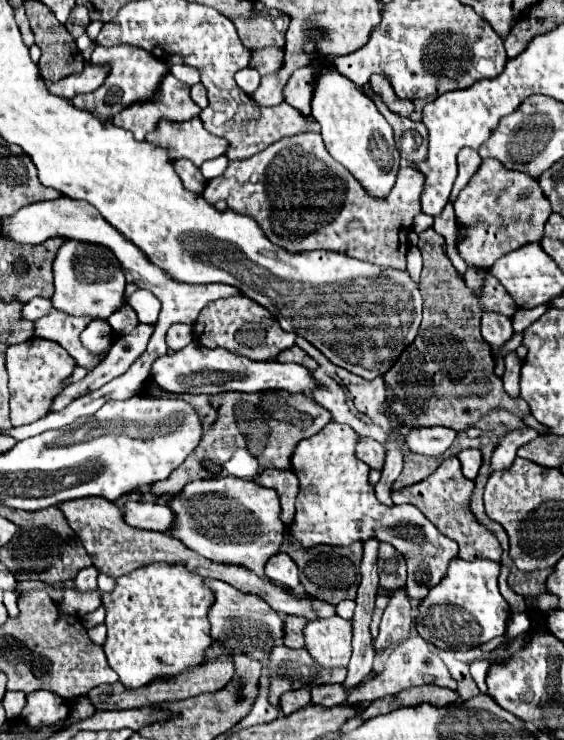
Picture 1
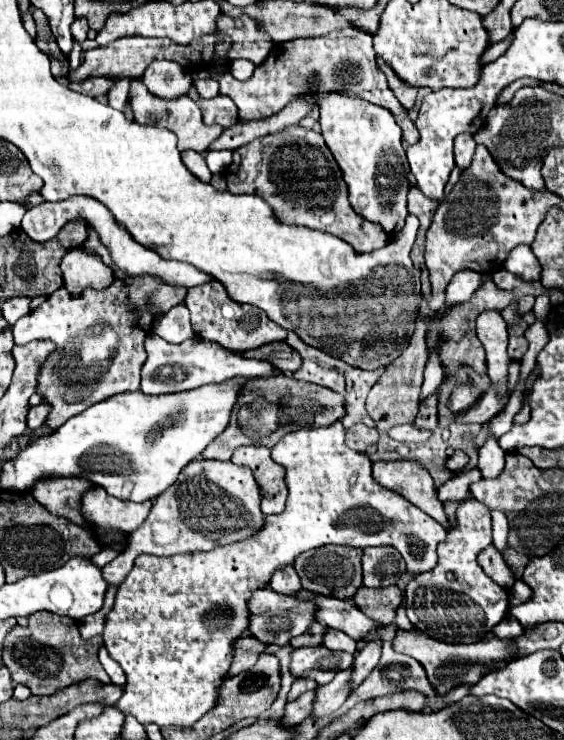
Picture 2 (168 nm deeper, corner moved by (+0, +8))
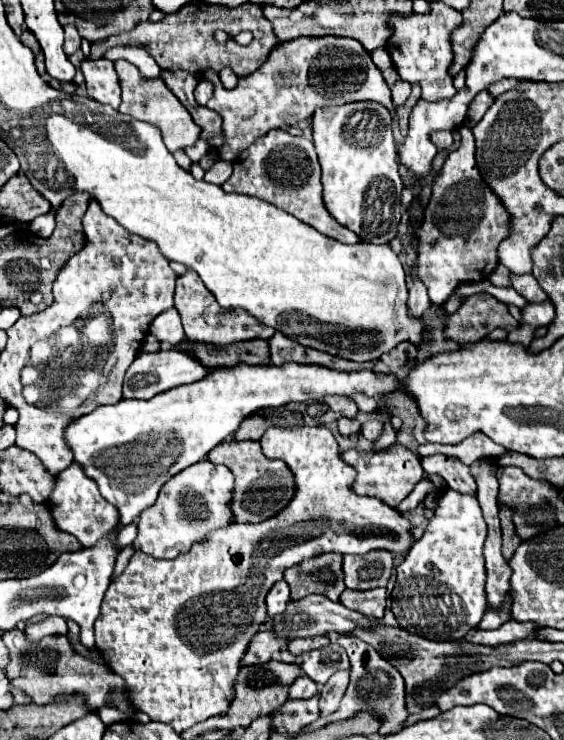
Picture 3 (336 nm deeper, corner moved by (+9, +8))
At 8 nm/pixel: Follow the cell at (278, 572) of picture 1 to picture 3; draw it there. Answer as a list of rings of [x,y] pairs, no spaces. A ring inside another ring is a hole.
[[[286,580],[276,582],[276,584],[270,588],[268,596],[266,596],[266,604],[268,604],[268,616],[276,616],[276,614],[284,612],[284,608],[286,608],[288,600],[290,600],[290,588],[288,588]]]

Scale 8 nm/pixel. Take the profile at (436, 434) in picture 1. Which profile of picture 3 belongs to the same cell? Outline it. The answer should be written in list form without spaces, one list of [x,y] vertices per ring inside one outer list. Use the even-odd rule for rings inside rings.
[[[368,420],[368,422],[364,422],[362,424],[362,428],[360,428],[360,432],[362,432],[362,436],[364,438],[368,438],[368,440],[378,440],[380,438],[380,434],[382,434],[382,428],[384,428],[384,424],[380,422],[380,420]]]

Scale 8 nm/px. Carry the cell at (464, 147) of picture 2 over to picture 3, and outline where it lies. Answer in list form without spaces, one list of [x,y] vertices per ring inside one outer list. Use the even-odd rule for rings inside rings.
[[[442,130],[442,132],[434,132],[434,144],[438,144],[440,150],[450,148],[450,146],[454,144],[454,136],[452,136],[452,132],[446,132],[446,130]]]

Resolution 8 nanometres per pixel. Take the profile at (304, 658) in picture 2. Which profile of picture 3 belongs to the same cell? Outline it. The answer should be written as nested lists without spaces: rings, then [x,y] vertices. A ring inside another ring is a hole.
[[[330,644],[312,652],[304,652],[300,668],[308,678],[312,678],[316,684],[322,686],[328,682],[328,678],[334,672],[342,668],[350,668],[350,662],[348,662],[346,652],[340,646]]]

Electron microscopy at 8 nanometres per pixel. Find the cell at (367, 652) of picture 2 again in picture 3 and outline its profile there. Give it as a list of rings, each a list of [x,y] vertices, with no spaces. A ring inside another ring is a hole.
[[[340,670],[336,672],[322,688],[322,696],[320,696],[320,712],[322,716],[334,712],[348,688],[350,682],[350,670]]]

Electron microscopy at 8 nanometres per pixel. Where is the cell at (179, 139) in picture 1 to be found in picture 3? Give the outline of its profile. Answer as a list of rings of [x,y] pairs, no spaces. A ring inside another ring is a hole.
[[[116,60],[114,66],[116,66],[118,78],[120,78],[120,86],[122,86],[122,104],[118,108],[122,114],[128,114],[128,116],[138,118],[142,122],[158,126],[162,130],[164,144],[166,144],[166,148],[170,152],[184,150],[184,148],[192,146],[200,138],[202,128],[194,124],[190,112],[180,104],[180,100],[172,94],[172,90],[164,84],[162,78],[158,78],[158,80],[146,80],[138,72],[138,68],[134,68],[134,64],[130,64],[126,60]]]

